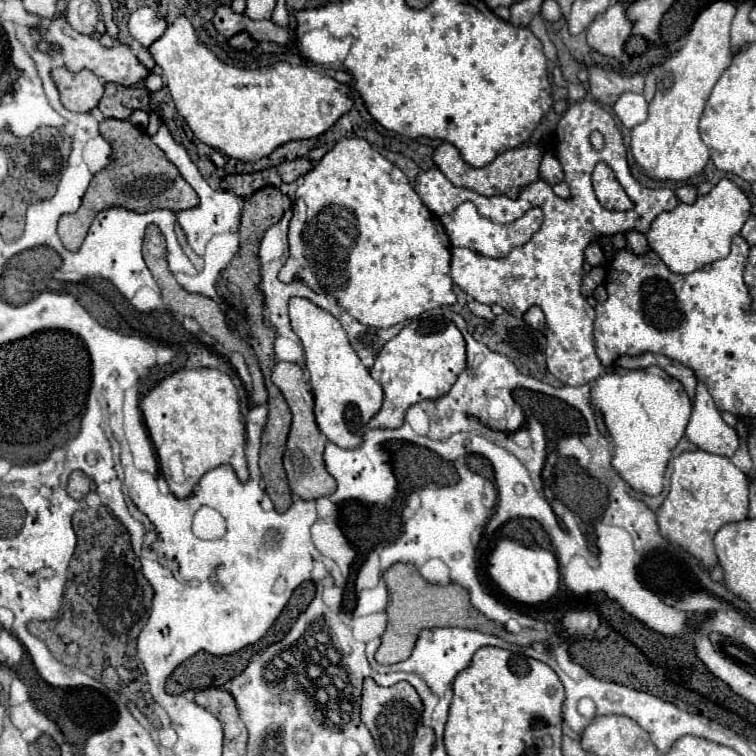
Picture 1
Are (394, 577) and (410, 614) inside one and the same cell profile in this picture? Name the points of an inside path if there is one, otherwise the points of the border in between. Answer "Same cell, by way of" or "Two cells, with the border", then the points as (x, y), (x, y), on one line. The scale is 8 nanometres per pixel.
Same cell, by way of (402, 594)

